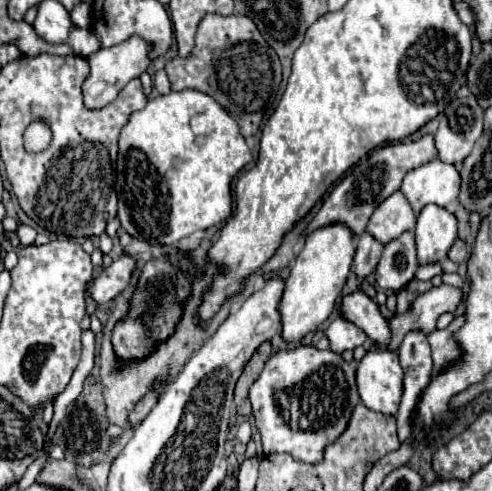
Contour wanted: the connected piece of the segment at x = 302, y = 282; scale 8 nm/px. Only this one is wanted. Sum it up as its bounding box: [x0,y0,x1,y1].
[279,225,355,341]

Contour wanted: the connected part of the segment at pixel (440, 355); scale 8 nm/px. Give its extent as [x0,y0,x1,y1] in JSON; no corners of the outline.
[429,317,465,373]

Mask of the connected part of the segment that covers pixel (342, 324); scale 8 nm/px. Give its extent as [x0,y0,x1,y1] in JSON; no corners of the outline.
[325,317,367,353]

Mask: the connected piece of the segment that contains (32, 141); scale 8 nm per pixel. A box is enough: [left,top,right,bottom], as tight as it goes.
[25,121,51,153]

